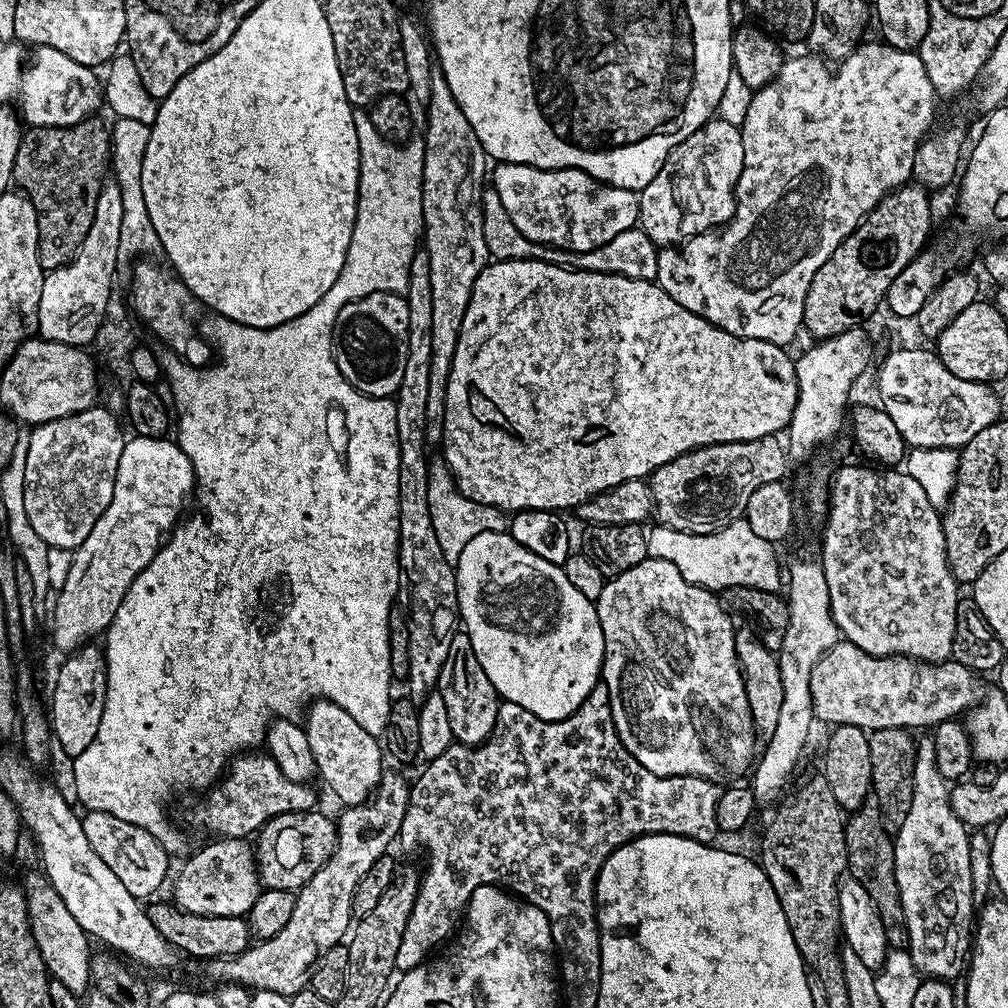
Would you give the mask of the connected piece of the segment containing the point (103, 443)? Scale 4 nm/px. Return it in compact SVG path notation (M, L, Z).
M93 406L66 418L35 425L31 429L32 437L29 440L27 437L26 440L26 518L30 518L30 526L34 526L38 538L42 538L49 549L74 550L79 544L86 542L86 534L94 530L94 522L98 522L106 506L110 506L118 474L118 458L122 458L126 439L125 433L120 433L120 424L115 418L117 417L107 407Z

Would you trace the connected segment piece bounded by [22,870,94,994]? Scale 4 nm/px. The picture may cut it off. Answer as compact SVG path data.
M36 870L22 881L24 897L28 903L28 921L34 934L34 942L42 954L42 962L53 980L62 982L66 990L77 994L89 991L93 949L88 949L90 937L78 926L74 914L66 910L66 902L58 898L58 890L49 882L43 871Z

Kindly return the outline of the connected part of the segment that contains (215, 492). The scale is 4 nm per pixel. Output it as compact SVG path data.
M373 135L371 139L362 138L358 142L360 173L354 234L350 234L350 250L346 250L346 262L334 286L330 286L330 290L326 290L326 294L322 294L322 298L314 302L306 314L298 314L298 318L273 328L246 326L215 314L208 314L205 320L203 317L199 321L198 331L212 345L218 357L203 368L185 364L179 356L168 350L161 351L158 356L163 379L166 382L168 379L172 387L170 400L174 405L174 439L186 458L190 458L196 475L194 500L200 503L201 510L208 516L189 515L183 523L173 528L150 566L146 566L146 570L134 578L130 590L126 590L126 598L122 598L122 606L118 606L118 614L114 614L114 622L102 640L106 662L106 702L102 706L102 722L98 722L98 734L94 734L94 742L90 742L90 746L86 746L86 750L82 750L82 754L78 754L71 764L72 784L76 787L81 809L84 807L88 812L114 814L114 818L122 818L122 822L130 822L146 830L169 854L183 850L184 836L178 829L172 828L171 822L167 820L168 812L164 807L168 799L176 791L211 788L237 753L259 749L256 747L265 743L268 725L274 718L296 718L305 706L318 700L329 700L342 706L342 710L346 710L346 714L350 714L354 722L362 726L362 730L380 738L383 737L392 709L394 677L390 666L388 623L400 590L400 451L396 401L386 396L363 396L358 389L350 386L350 382L346 382L346 378L342 378L342 370L338 370L332 353L332 331L338 310L342 310L342 306L351 300L366 298L366 294L375 292L404 294L408 291L410 262L417 254L418 241L424 231L424 146L416 138L407 142L393 142Z

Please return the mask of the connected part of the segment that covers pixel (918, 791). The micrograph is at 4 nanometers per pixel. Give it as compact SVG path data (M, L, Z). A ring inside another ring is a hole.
M921 739L916 745L910 814L894 832L894 870L908 927L906 950L917 970L933 980L955 981L965 971L974 943L969 835L950 806L950 782L936 765L934 742Z

